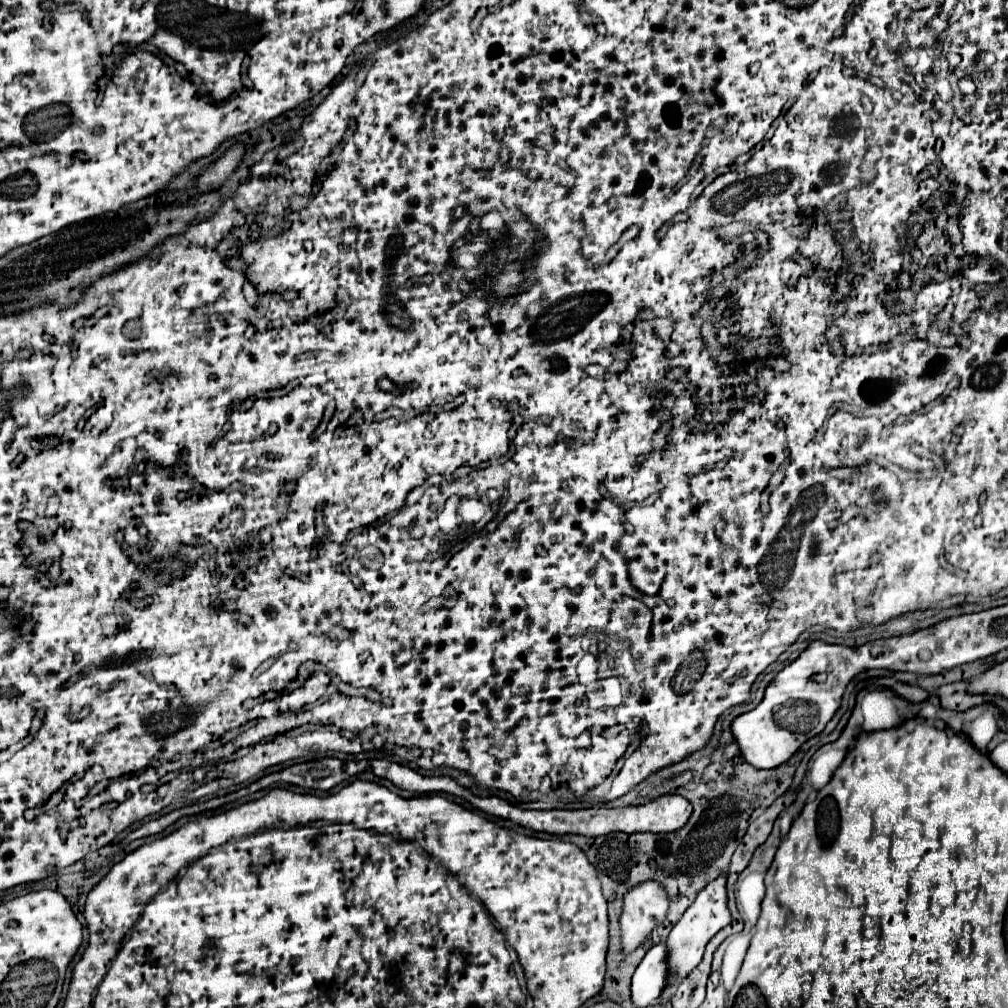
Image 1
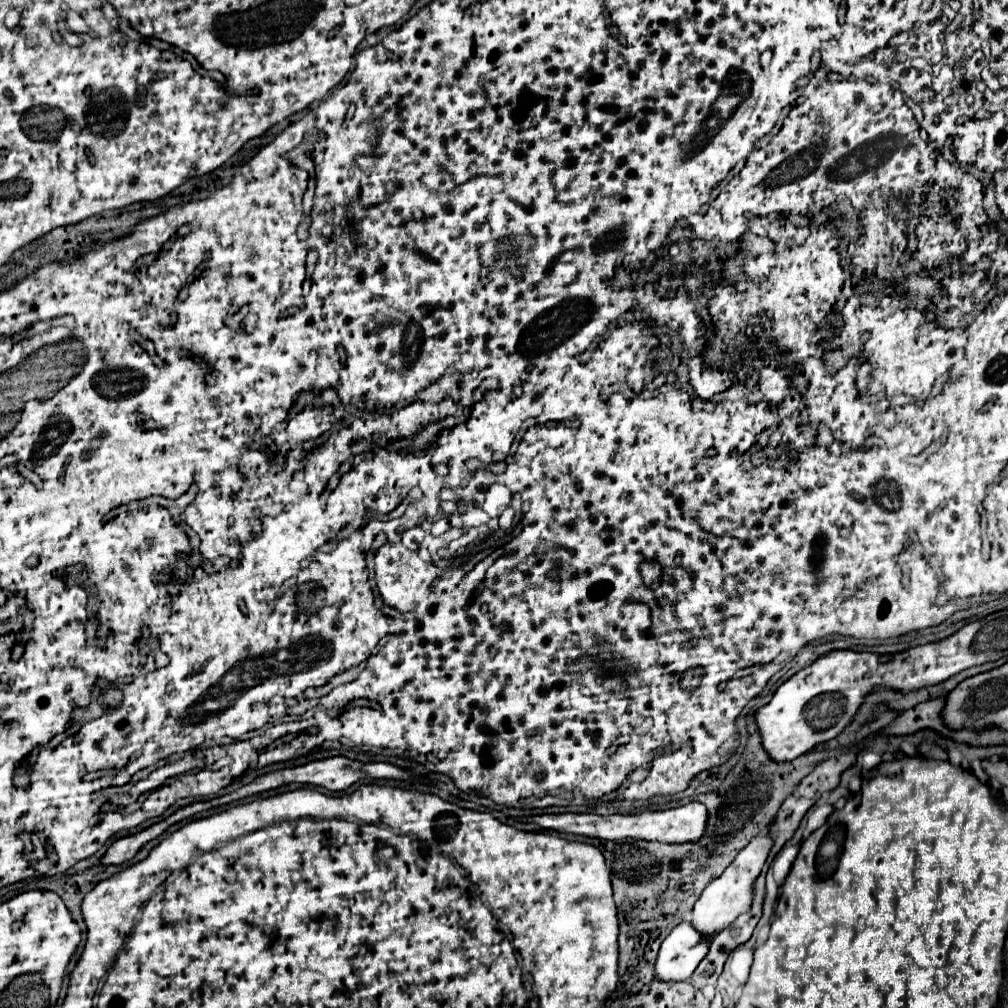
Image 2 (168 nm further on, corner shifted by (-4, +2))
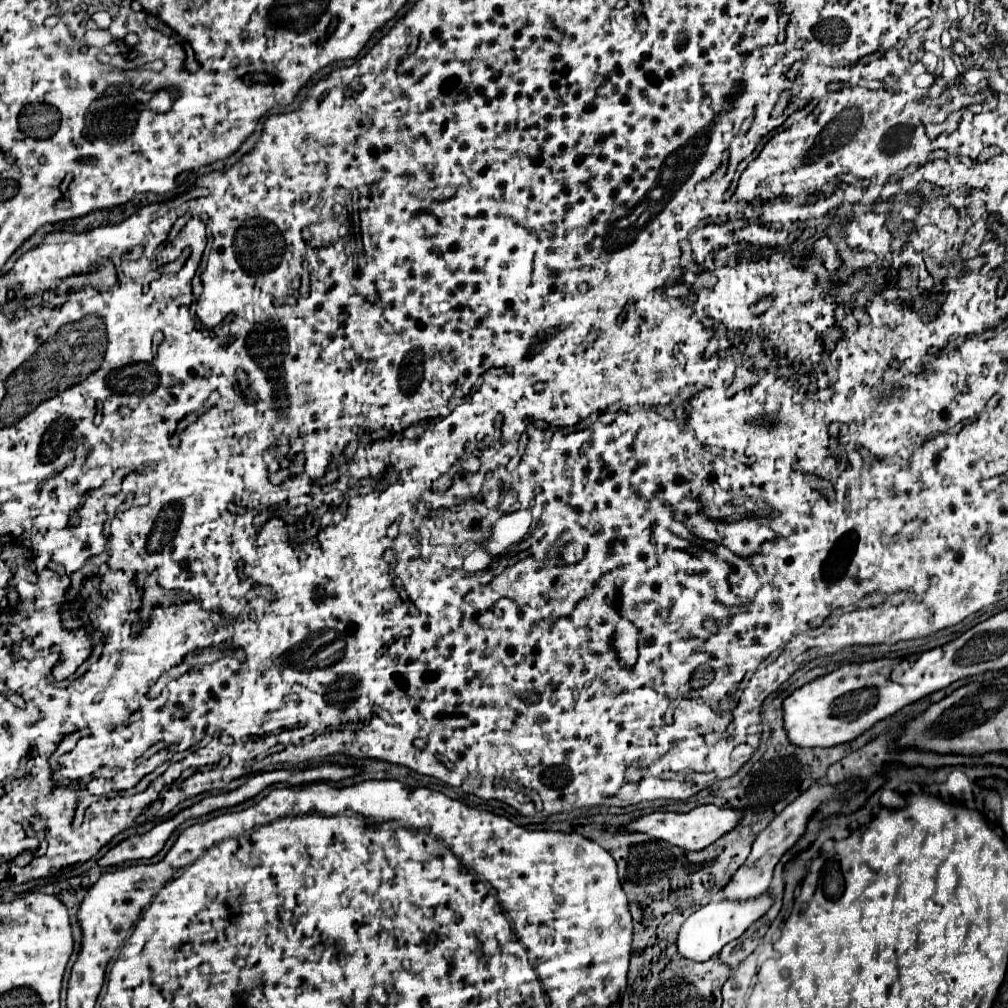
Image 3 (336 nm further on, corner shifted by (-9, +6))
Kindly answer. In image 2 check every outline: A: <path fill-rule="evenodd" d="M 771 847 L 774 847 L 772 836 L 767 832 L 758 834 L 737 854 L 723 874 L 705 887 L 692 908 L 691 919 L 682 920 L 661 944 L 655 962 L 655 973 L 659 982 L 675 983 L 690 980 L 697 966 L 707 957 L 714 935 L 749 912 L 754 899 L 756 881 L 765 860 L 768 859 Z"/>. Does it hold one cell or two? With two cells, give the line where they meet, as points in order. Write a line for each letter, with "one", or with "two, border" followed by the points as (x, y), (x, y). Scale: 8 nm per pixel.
A: two, border (690, 920), (694, 927), (705, 935), (712, 937)

